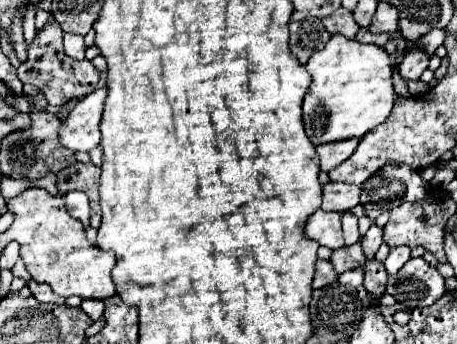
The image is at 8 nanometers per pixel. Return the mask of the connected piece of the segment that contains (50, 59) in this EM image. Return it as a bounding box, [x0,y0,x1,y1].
[16,21,100,105]

